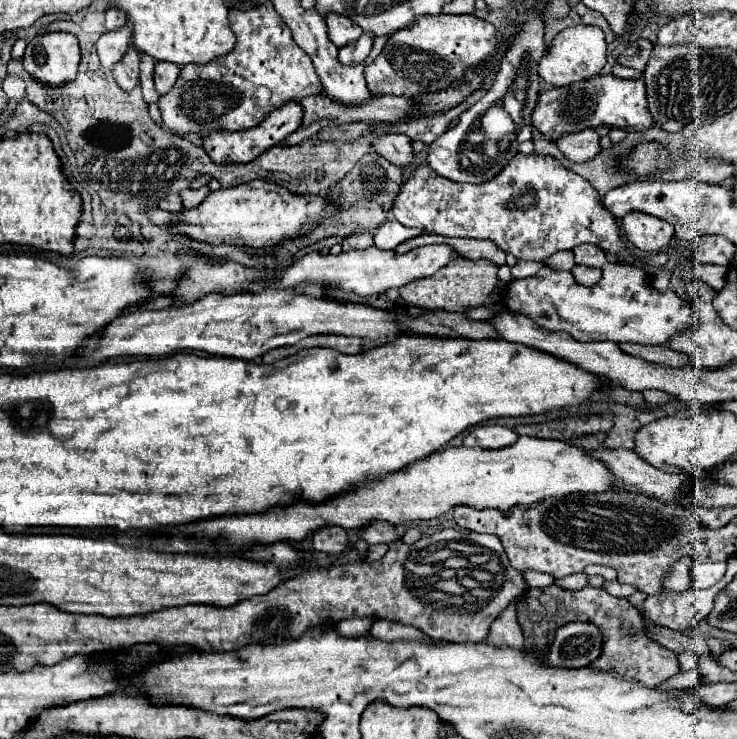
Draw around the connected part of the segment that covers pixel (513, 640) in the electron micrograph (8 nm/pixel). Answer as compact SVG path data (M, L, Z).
M515 604L507 606L505 614L501 614L493 622L485 638L485 644L491 644L495 648L515 648L515 650L523 648L523 634L515 616Z

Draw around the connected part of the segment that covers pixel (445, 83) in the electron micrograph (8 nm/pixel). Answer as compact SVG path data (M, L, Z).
M437 14L421 16L413 26L393 32L383 48L383 52L365 66L365 80L371 96L421 96L429 92L441 92L451 84L461 82L465 72L479 68L489 62L497 52L497 30L487 20L473 14Z

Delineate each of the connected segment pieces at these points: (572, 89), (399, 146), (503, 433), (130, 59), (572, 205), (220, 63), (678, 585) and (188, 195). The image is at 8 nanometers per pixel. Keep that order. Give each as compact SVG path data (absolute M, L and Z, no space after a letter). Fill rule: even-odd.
M595 76L575 82L567 88L551 88L547 92L541 92L531 118L533 126L549 140L557 140L567 132L581 132L595 126L613 126L621 130L645 130L653 126L653 118L647 110L645 100L645 82L641 78L623 80L615 76Z
M379 132L379 138L373 140L373 150L397 166L409 166L413 162L411 140L405 138L405 134Z
M475 426L463 440L469 448L483 448L483 450L499 450L505 446L513 446L519 434L505 426Z
M129 48L127 54L113 68L113 76L115 76L117 84L123 90L133 90L137 86L137 82L139 82L139 64L141 64L139 52Z
M517 152L515 158L493 178L493 182L483 184L449 182L447 178L437 176L429 164L419 164L413 168L411 176L405 182L401 182L391 212L403 226L425 228L429 234L493 240L501 250L511 252L519 260L541 262L559 250L573 250L579 244L595 244L601 250L619 256L619 260L623 262L629 260L631 256L625 250L625 242L619 234L615 218L601 204L597 190L579 174L567 170L559 160L533 152L531 154Z
M265 2L263 6L247 12L231 10L229 24L237 40L235 48L229 54L211 60L209 64L183 66L177 82L173 84L173 90L169 90L169 94L163 94L159 98L157 104L161 110L163 126L167 130L177 134L197 134L201 138L217 130L249 130L257 126L271 110L283 106L285 102L289 100L299 102L323 90L317 72L313 70L311 58L293 42L291 30L285 26L281 16L273 10L271 2Z
M681 558L669 572L669 576L663 582L663 590L687 590L691 588L691 570L693 570L693 560L691 558Z
M203 186L198 190L190 188L183 189L180 194L183 200L183 205L186 209L191 209L199 205L210 193L208 186Z

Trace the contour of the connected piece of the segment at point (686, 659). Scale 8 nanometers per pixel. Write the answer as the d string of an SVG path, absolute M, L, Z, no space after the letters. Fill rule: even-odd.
M681 652L679 660L681 660L681 672L693 670L693 668L697 668L699 654L697 652Z

